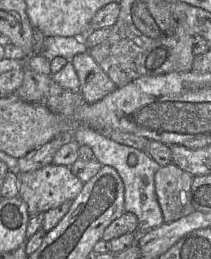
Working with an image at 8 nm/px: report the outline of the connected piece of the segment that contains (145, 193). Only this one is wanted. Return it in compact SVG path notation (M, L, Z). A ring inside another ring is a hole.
M75 124L68 138L75 139L80 146L89 146L96 160L102 165L109 165L117 170L124 184L125 211L135 214L138 218L138 230L135 235L139 236L141 232L147 232L164 223L154 186L155 173L161 166L146 151L120 144L86 125Z

